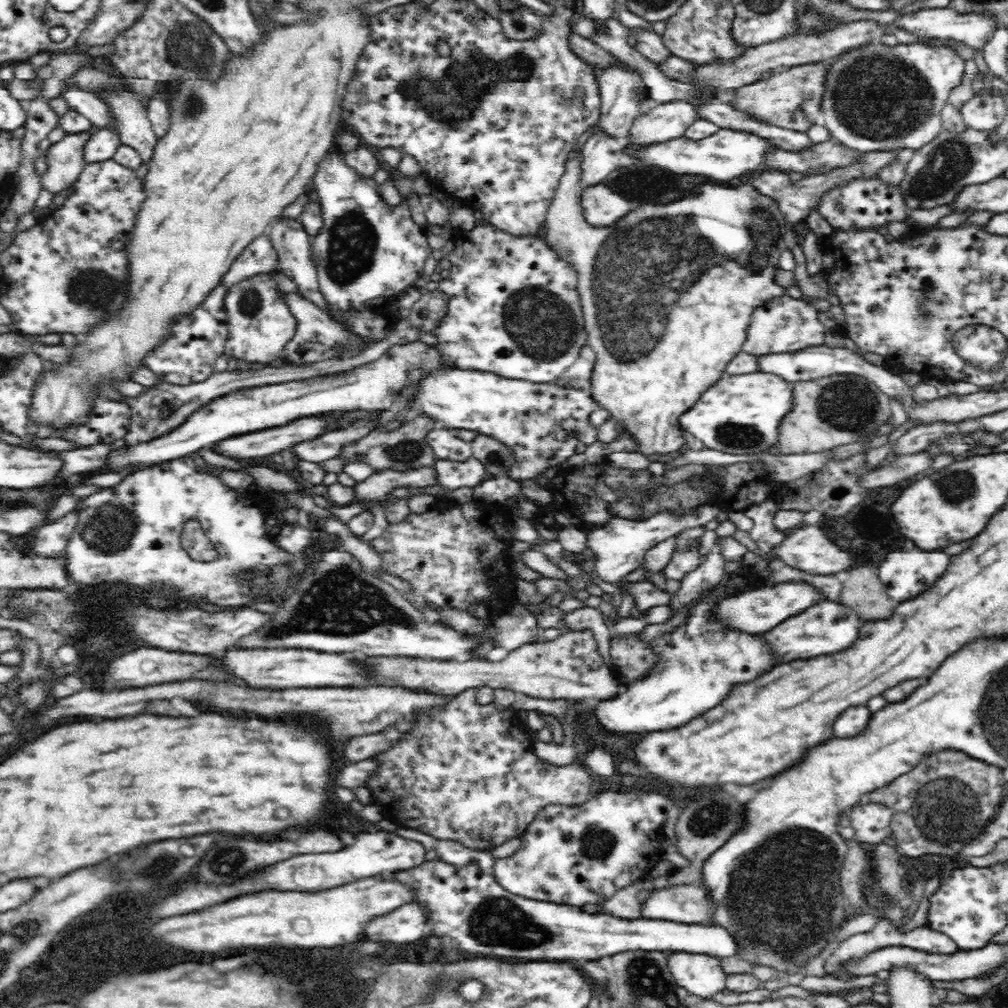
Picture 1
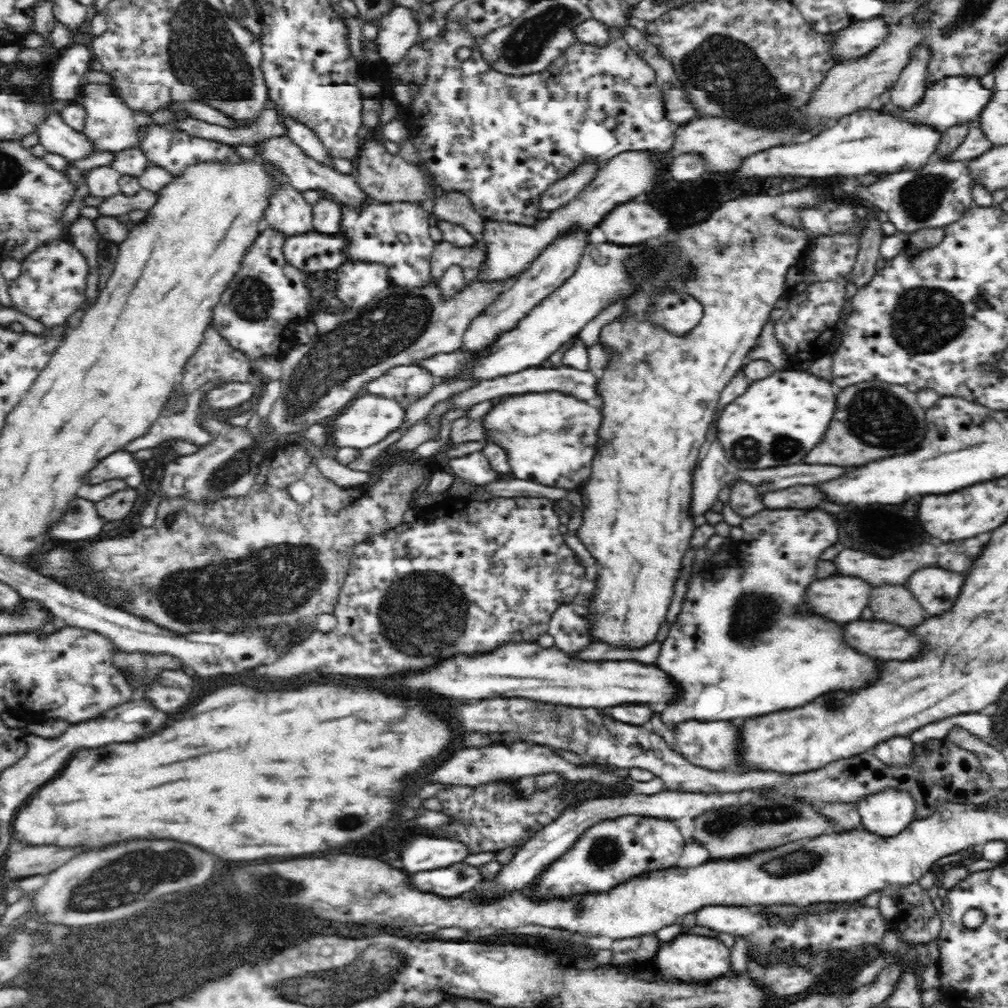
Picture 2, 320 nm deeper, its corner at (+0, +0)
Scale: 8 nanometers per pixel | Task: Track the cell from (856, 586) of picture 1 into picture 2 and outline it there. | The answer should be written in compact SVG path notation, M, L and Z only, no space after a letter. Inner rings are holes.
M874 586L870 590L868 606L872 608L876 620L892 622L898 626L914 626L924 618L922 606L908 590L904 590L904 586Z

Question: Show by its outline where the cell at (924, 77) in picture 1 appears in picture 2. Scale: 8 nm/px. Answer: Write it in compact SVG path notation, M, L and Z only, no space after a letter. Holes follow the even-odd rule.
M948 75L935 81L927 82L924 96L914 106L908 108L894 107L891 103L888 107L882 106L880 110L876 111L877 114L900 117L910 124L928 126L936 132L942 132L953 124L963 123L964 121L974 125L979 117L979 112L990 102L992 94L993 91L984 87L978 77Z

